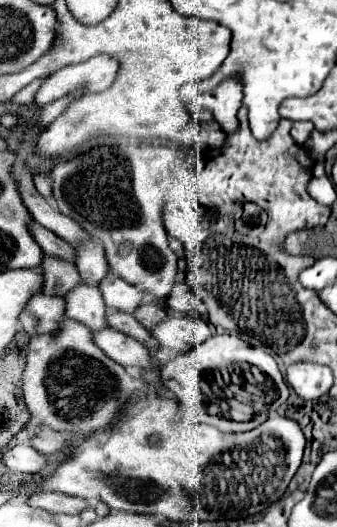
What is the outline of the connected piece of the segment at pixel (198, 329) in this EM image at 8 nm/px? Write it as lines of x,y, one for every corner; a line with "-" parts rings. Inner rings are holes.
169,316
151,328
151,336
159,342
159,346
185,352
209,338
211,330
207,322
197,316

